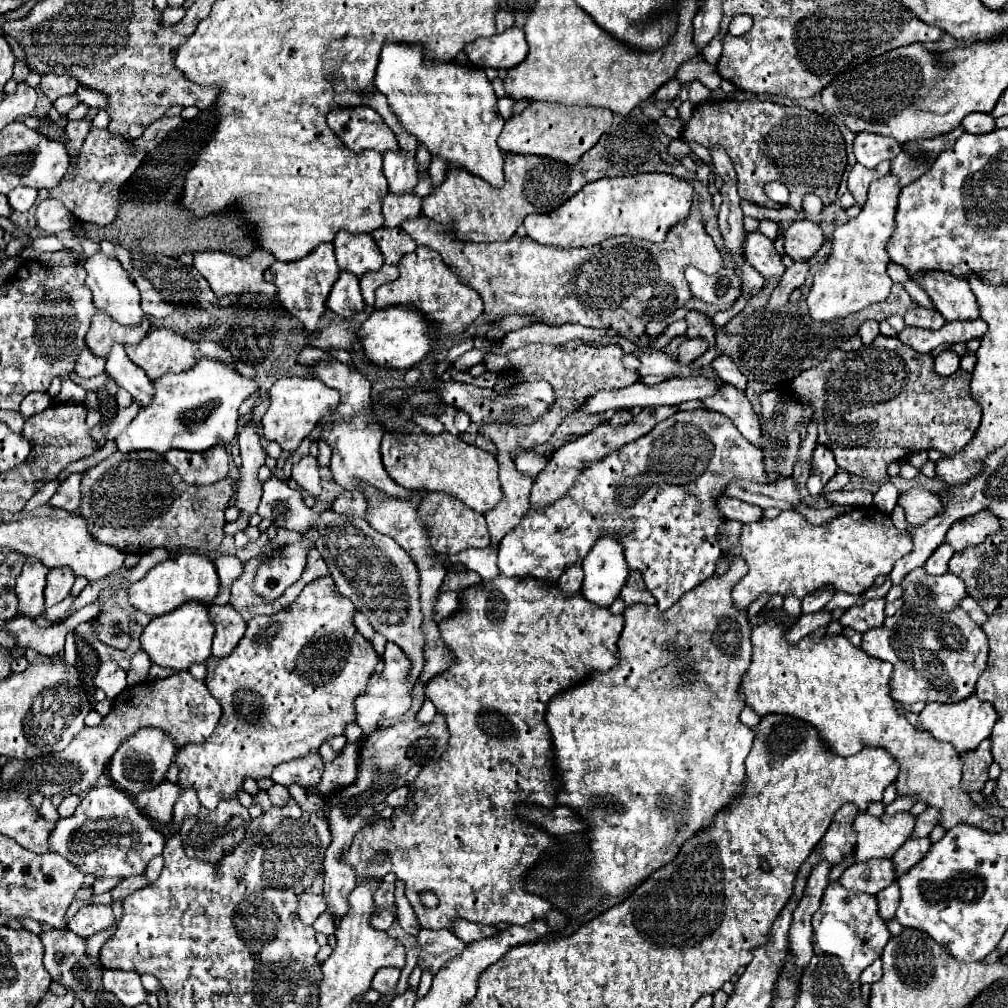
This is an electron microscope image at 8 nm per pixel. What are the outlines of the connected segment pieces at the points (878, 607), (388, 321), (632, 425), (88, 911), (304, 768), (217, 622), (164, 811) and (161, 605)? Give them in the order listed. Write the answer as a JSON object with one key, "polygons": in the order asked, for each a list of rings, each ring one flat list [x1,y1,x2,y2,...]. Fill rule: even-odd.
{"polygons":[[[869,600,863,606,851,606,839,618,843,628,853,628,855,632,863,634,869,628,879,628,885,620,885,600]],[[389,306,383,310,373,310,357,330,357,338,361,342,361,350,365,358,375,366,409,370,433,350,431,344,435,338,435,326,425,322,425,316,419,316,419,312,413,308]],[[677,406,645,408,645,410,641,410,641,412,633,418,633,422,629,422,629,424,625,424,625,426,621,426,621,428,611,428,609,424,601,424,601,426,597,426,593,432,589,432,589,434,585,434,585,436,573,440,573,442,563,444,563,446,553,454,553,458,547,462,547,466,543,468,543,472,535,478,533,490,531,490,531,504,533,504,535,508,545,506,545,504,553,504,557,498,565,496,565,492,567,492,569,486,575,482,579,470,581,470,585,464,589,464,589,462,593,462,593,460,599,460,599,458,607,456,609,452,613,452,613,450,617,450,617,448,621,448,621,446,625,446,625,444,629,444,629,442,633,442,633,440,637,440,637,438,649,434,661,420,667,420,667,418,673,416,675,412,677,412]],[[83,906,71,920,69,930,81,938,89,938,95,932,107,930,115,924,115,914,111,906]],[[313,752,313,756,305,756,305,760,289,760,279,764,273,770,271,780,281,786,299,784,303,788,313,788,321,782,323,774,323,760,319,752]],[[211,604,209,616,215,626,213,656,227,656,245,634,245,620,229,604]],[[161,782,161,786,149,790,149,792,141,792,141,796,135,798,135,804,137,808,157,820,157,822,171,822,171,816,173,816,173,804,177,802,181,794,181,788,177,784,171,784,171,782]],[[189,552,153,566,139,582,135,582,127,588,129,604,135,610,141,610,151,618,173,612,191,600,211,604,211,600,217,596,217,592,219,592,219,578,217,578,215,564,207,556,189,554]]]}

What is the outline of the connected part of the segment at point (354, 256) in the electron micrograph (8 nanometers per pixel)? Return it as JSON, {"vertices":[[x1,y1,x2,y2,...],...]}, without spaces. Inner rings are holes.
{"vertices":[[341,232,335,244,335,256,339,270,351,272,355,276,363,276,365,272,379,270,383,266,383,256,375,240,365,234,365,236,349,236,347,232]]}

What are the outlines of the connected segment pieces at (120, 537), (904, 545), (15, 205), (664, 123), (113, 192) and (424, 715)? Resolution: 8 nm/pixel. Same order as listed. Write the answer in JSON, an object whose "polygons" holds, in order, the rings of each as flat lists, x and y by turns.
{"polygons":[[[115,452,89,472,83,474,81,480,81,506,77,514,87,520,89,534,109,546,123,550,125,554,145,554,151,548,163,546,169,552,193,548,193,550,217,550,223,540,223,526,225,526,225,508,233,496,235,482,231,478,223,478,209,486,195,486,181,480,177,470,165,462,161,454,155,452]],[[855,506,851,512,839,514,837,518,821,524,819,528,809,524,799,512,783,510,775,520,763,518,759,522,743,524,739,544,727,550,727,556,717,560,715,574,725,574,729,570,729,560,741,556,747,562,747,574,733,586,733,606,737,610,747,610,759,596,773,596,773,594,793,594,803,600,807,594,819,590,821,586,833,586,839,592,849,594,863,594,869,586,873,586,879,574,887,576,893,570,893,564,913,550,913,540,907,532,897,530,891,522,887,512,881,512,875,506]],[[15,188,13,192,9,192,7,198,9,198,9,204,11,204,13,210,27,212,33,206,33,202,37,200,37,190,33,190,33,188]],[[663,115,658,119,658,125,668,137,672,139,679,138,682,129,682,123,679,118,670,119]],[[93,128,87,136,87,140,83,142,81,154,77,158,77,170,71,176,71,168,69,174,65,176,65,180,61,180,61,184,57,188,51,188,49,194,51,198,57,198,65,204,65,208,71,210,71,214,81,220,81,222,93,222,99,226,107,226,109,222,115,220,117,214,117,196,121,196,125,182,133,176,133,172,139,168,143,160,143,154,135,152,129,146,129,140,121,138,121,136,113,136,111,132,97,130]],[[427,698,427,700,423,702,423,706,421,706,421,710,417,712,417,720,421,720,423,724,429,724,429,720,433,720,435,714,437,714,437,710,435,710,433,702]]]}

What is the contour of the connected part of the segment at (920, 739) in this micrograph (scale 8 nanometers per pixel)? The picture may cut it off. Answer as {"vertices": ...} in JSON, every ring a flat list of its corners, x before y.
{"vertices":[[767,620,753,630,753,666,743,676,741,692,747,698,747,704,759,714,789,714,801,718,817,728,821,740,831,752,837,756,853,756,861,752,861,748,885,748,899,762,899,776,895,780,897,794,909,796,915,794,919,802,927,806,935,806,941,810,939,826,945,830,957,824,971,824,985,832,1001,832,1003,822,995,816,983,812,971,798,959,788,961,782,961,758,951,744,937,742,929,732,919,732,911,726,911,722,901,716,895,708,895,702,889,694,889,682,893,674,893,666,889,662,867,656,863,650,855,648,843,634,833,638,821,638,813,642,809,636,799,644,787,644,783,640,787,626,779,620]]}

